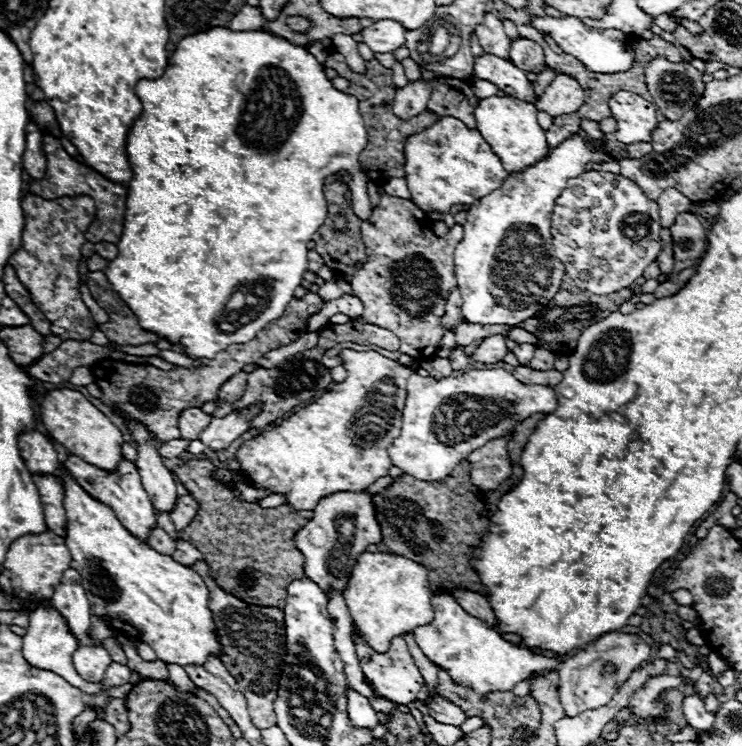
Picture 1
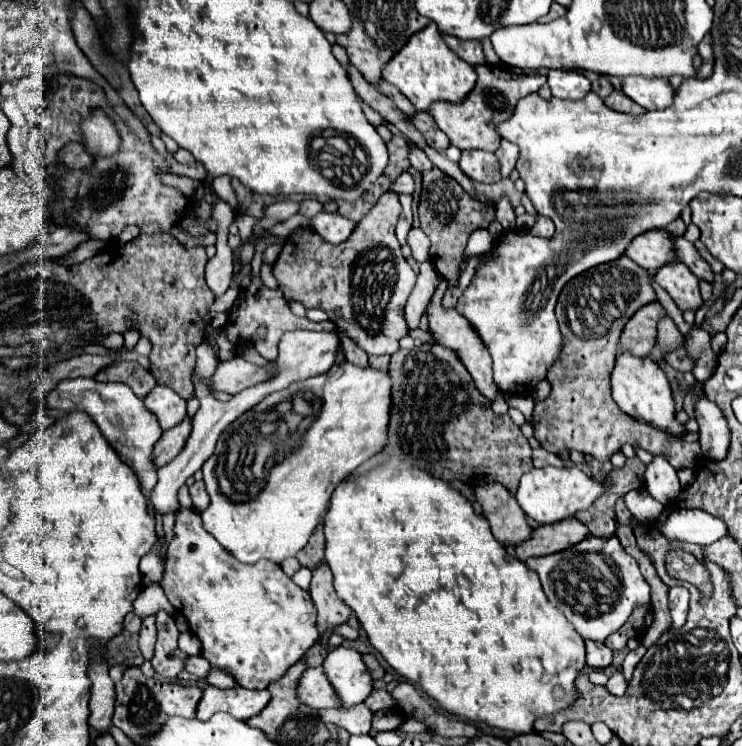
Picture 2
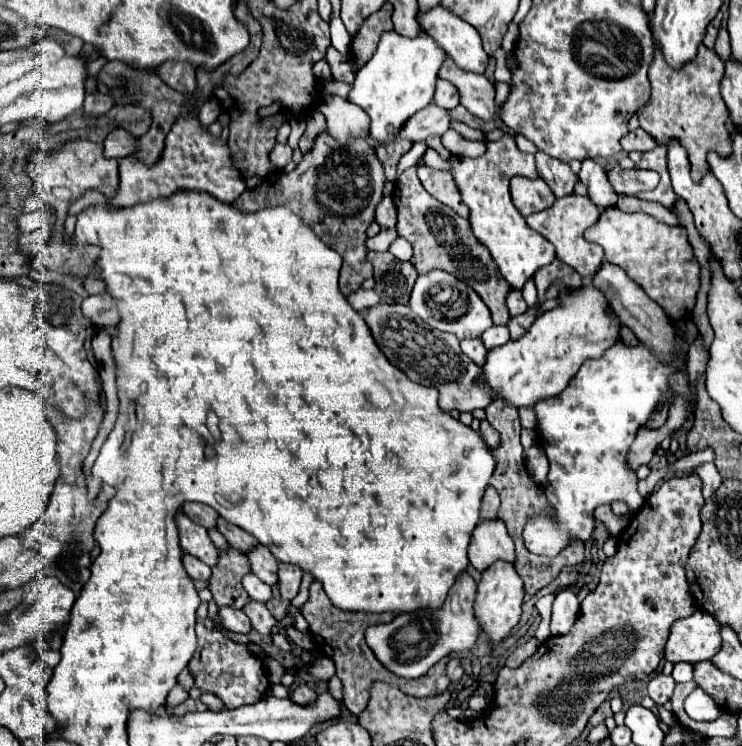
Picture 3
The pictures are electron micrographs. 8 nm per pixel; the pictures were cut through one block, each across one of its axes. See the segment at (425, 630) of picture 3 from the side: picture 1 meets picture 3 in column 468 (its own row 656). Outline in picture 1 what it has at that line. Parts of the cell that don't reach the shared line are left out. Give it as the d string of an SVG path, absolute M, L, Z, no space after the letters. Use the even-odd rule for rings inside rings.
M610 632L610 634L600 636L596 640L596 644L588 646L586 650L580 650L574 658L568 658L566 662L562 662L558 666L558 674L560 674L558 696L560 696L562 710L566 712L566 716L572 718L572 716L578 716L584 710L606 706L612 700L612 696L616 694L616 690L620 690L620 686L628 680L630 672L636 666L642 666L642 662L646 662L648 658L650 658L650 646L642 638L638 638L636 634ZM606 662L616 664L618 674L602 676L600 670Z

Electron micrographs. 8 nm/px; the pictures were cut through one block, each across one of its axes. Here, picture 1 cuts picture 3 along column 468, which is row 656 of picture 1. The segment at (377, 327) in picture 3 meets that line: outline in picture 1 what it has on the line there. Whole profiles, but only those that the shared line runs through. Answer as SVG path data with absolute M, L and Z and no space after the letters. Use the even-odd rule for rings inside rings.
M402 636L392 640L392 646L390 646L390 650L386 654L378 654L372 648L368 648L366 644L356 644L356 654L358 654L360 666L362 666L364 674L366 674L366 680L374 686L376 694L380 694L380 696L384 696L384 698L388 698L392 702L404 704L404 706L418 698L418 692L424 686L424 678L422 678L418 666L414 664Z

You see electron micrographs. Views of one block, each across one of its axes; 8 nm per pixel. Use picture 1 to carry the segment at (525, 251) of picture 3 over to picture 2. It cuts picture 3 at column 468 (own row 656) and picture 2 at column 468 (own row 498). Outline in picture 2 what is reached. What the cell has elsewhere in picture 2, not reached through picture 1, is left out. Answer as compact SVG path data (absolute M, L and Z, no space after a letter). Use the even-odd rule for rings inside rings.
M430 22L424 30L414 34L414 38L410 38L410 42L406 42L406 46L386 64L382 78L386 82L390 82L392 86L396 86L416 106L418 112L428 112L430 106L438 100L458 104L470 94L470 90L476 84L474 66L470 66L468 62L458 58L446 46L438 28L434 26L434 22Z

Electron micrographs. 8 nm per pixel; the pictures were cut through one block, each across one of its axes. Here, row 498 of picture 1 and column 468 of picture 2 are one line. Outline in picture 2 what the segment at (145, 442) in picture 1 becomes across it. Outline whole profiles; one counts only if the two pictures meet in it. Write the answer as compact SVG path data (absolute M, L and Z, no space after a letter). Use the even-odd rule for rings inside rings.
M464 150L462 160L460 160L460 168L466 176L470 176L472 180L478 180L478 182L496 184L502 180L500 162L492 152Z

